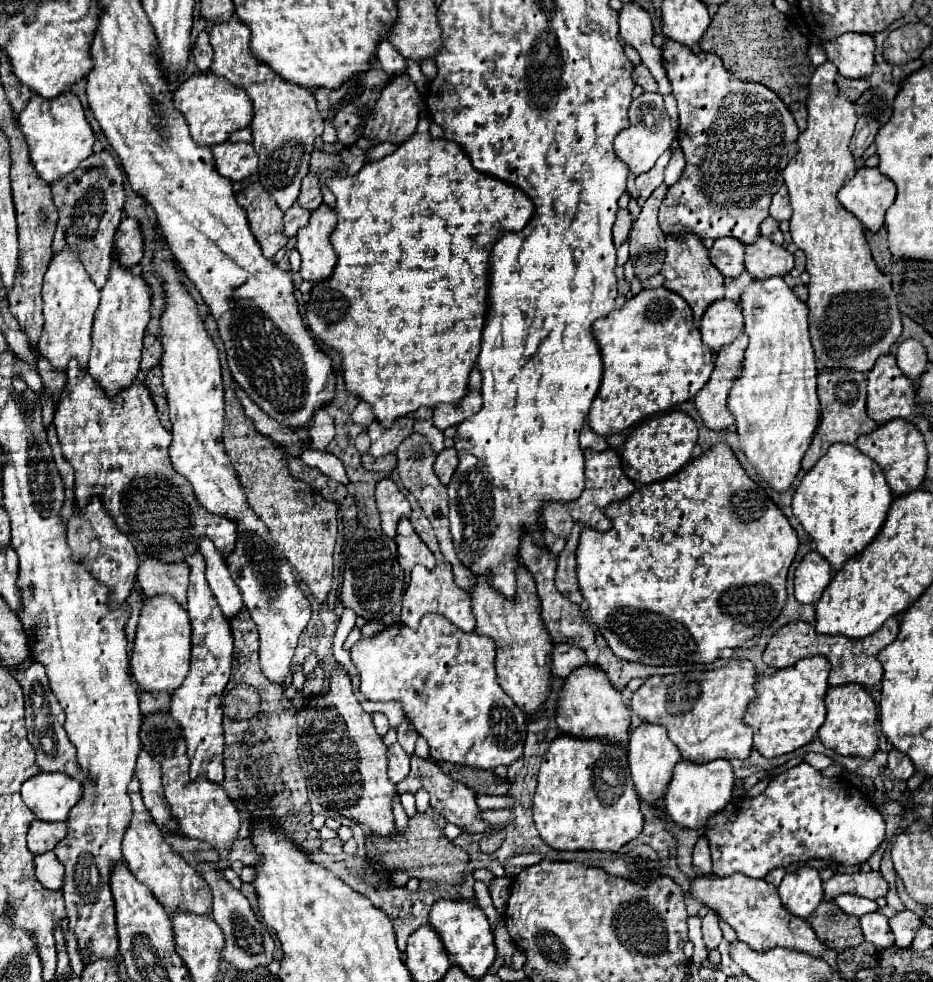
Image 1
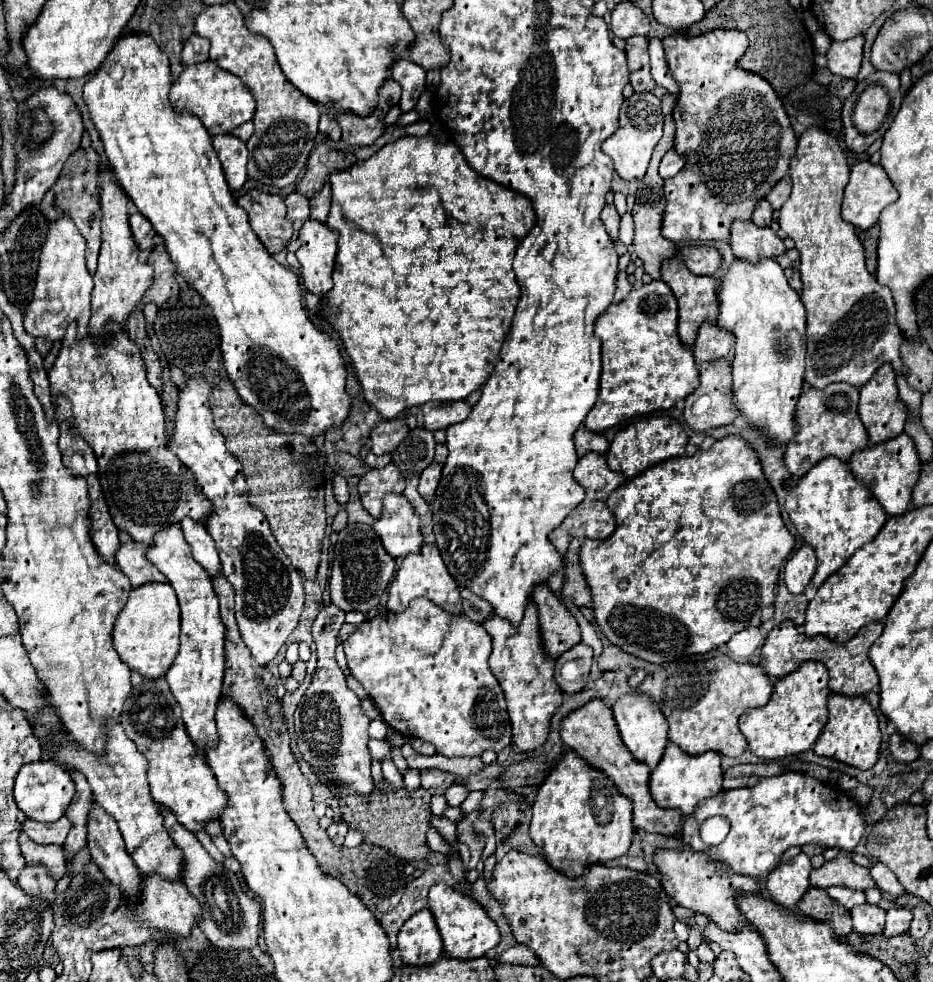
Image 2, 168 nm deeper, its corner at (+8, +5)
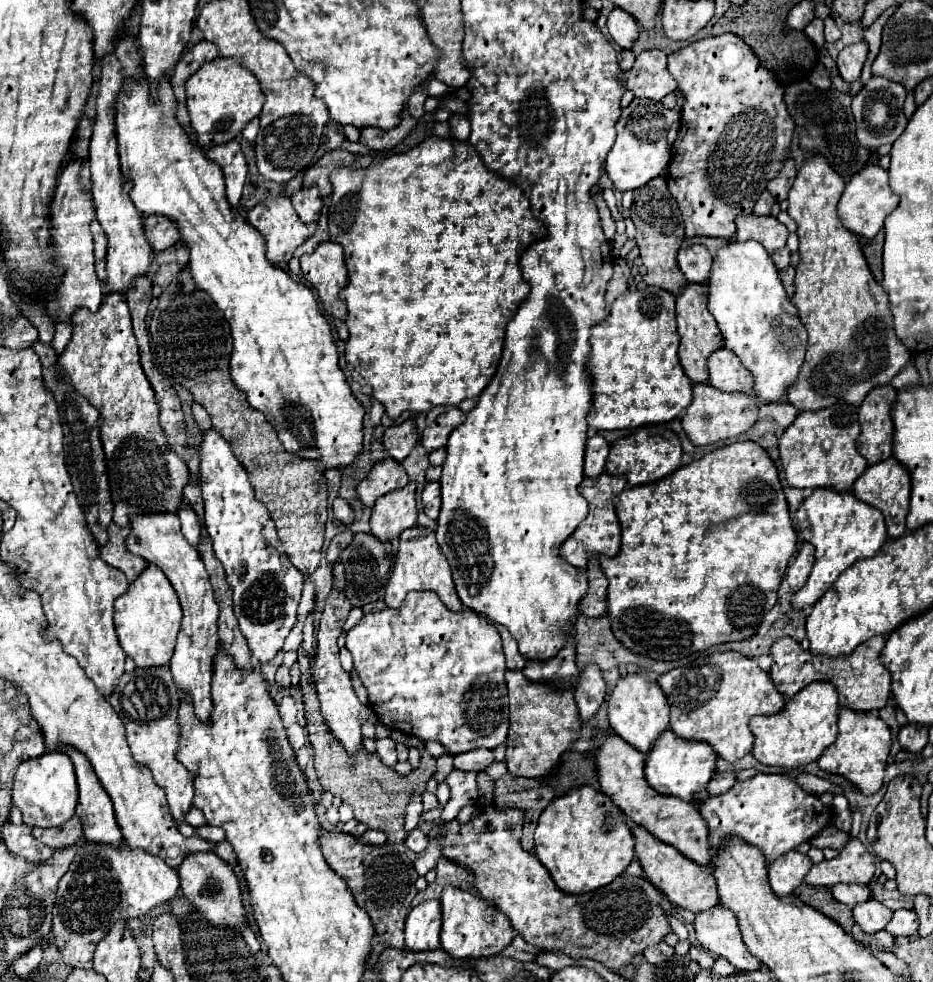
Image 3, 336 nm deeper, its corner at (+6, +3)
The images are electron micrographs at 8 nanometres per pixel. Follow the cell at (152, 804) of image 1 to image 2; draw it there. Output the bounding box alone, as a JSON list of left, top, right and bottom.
[161,806,261,950]

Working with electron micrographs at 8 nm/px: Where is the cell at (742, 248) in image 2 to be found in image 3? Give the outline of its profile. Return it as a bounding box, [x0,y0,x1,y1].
[737,216,789,254]

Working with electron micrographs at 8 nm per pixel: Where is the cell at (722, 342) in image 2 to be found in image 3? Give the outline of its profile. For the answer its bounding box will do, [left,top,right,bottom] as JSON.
[709,348,753,394]

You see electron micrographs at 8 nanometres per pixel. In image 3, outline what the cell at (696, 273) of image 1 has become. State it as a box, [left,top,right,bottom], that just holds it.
[677,282,723,382]

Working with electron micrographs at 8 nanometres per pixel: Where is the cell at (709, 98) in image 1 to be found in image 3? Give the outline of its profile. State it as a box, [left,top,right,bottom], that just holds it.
[667,32,793,240]

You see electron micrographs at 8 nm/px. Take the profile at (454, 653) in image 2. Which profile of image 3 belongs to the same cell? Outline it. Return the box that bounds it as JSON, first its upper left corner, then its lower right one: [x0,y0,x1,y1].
[345,592,509,756]

